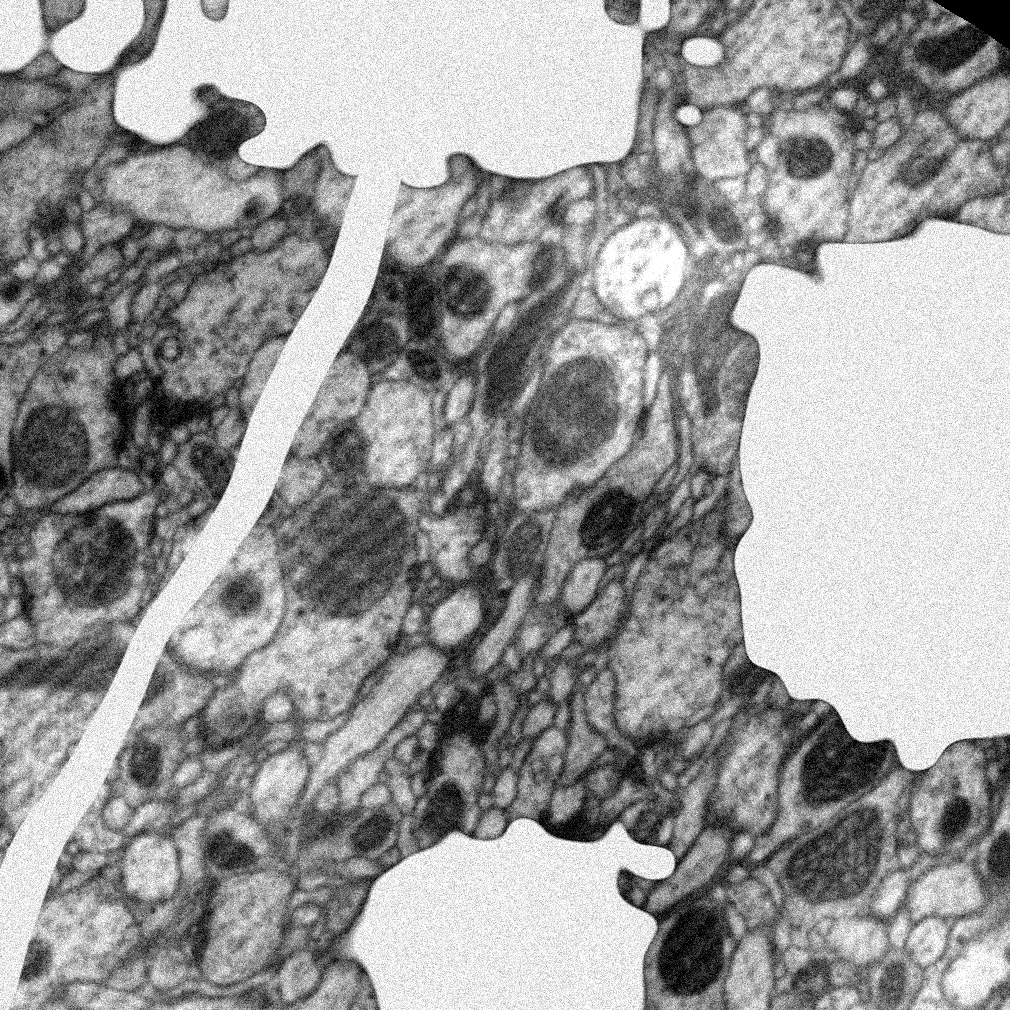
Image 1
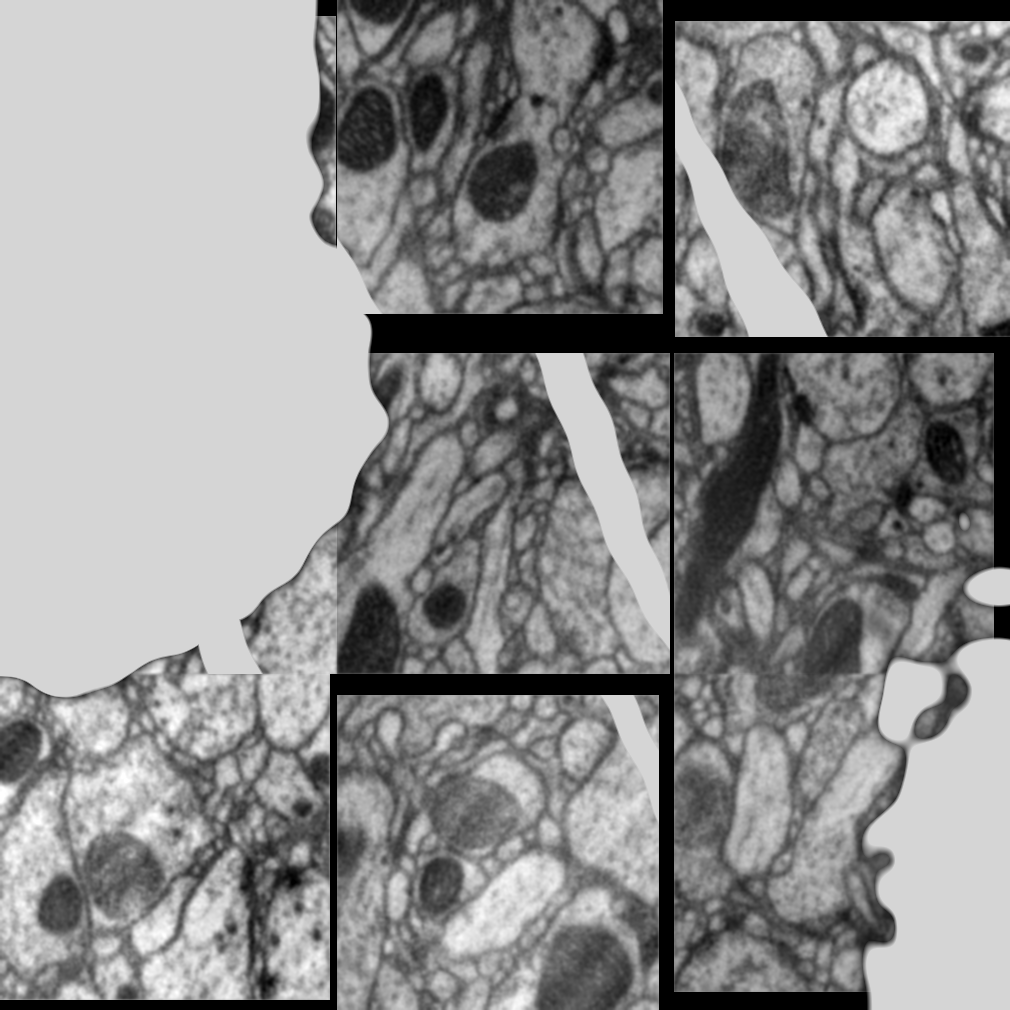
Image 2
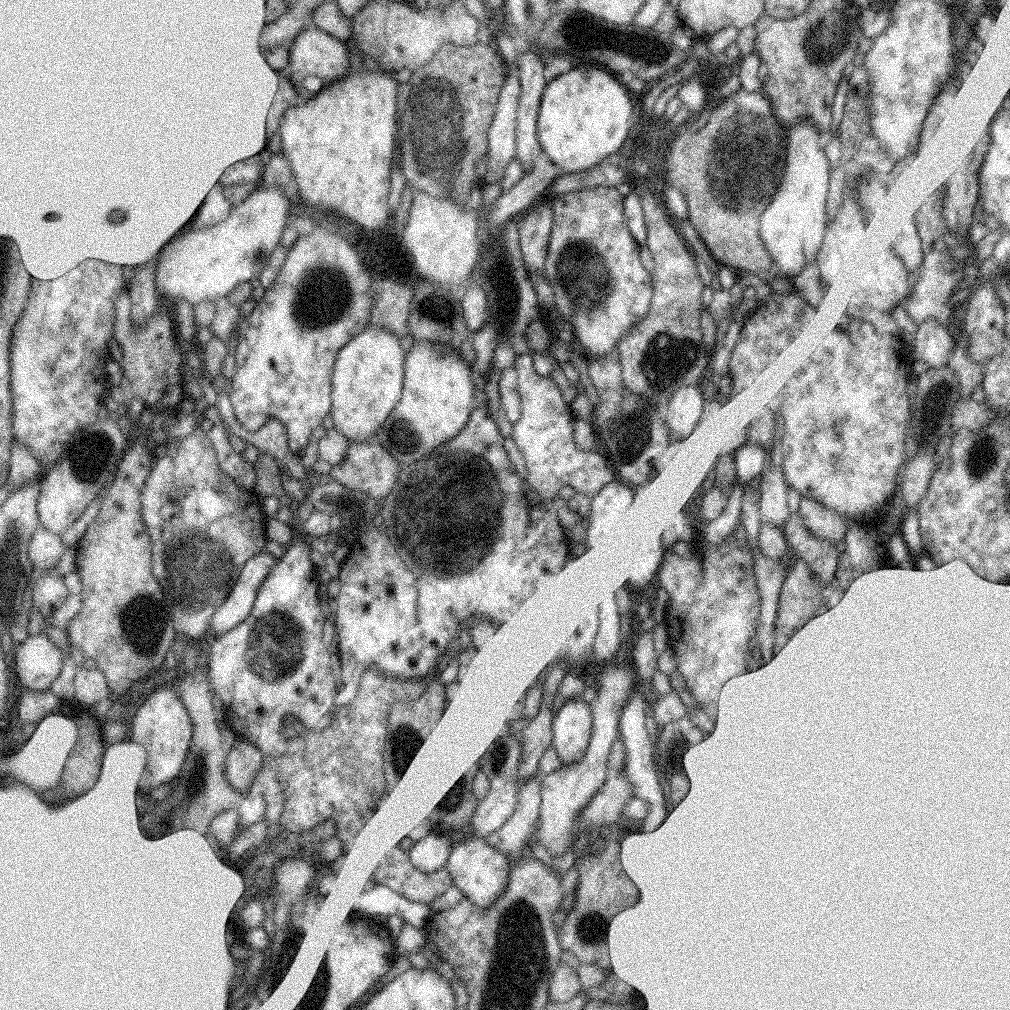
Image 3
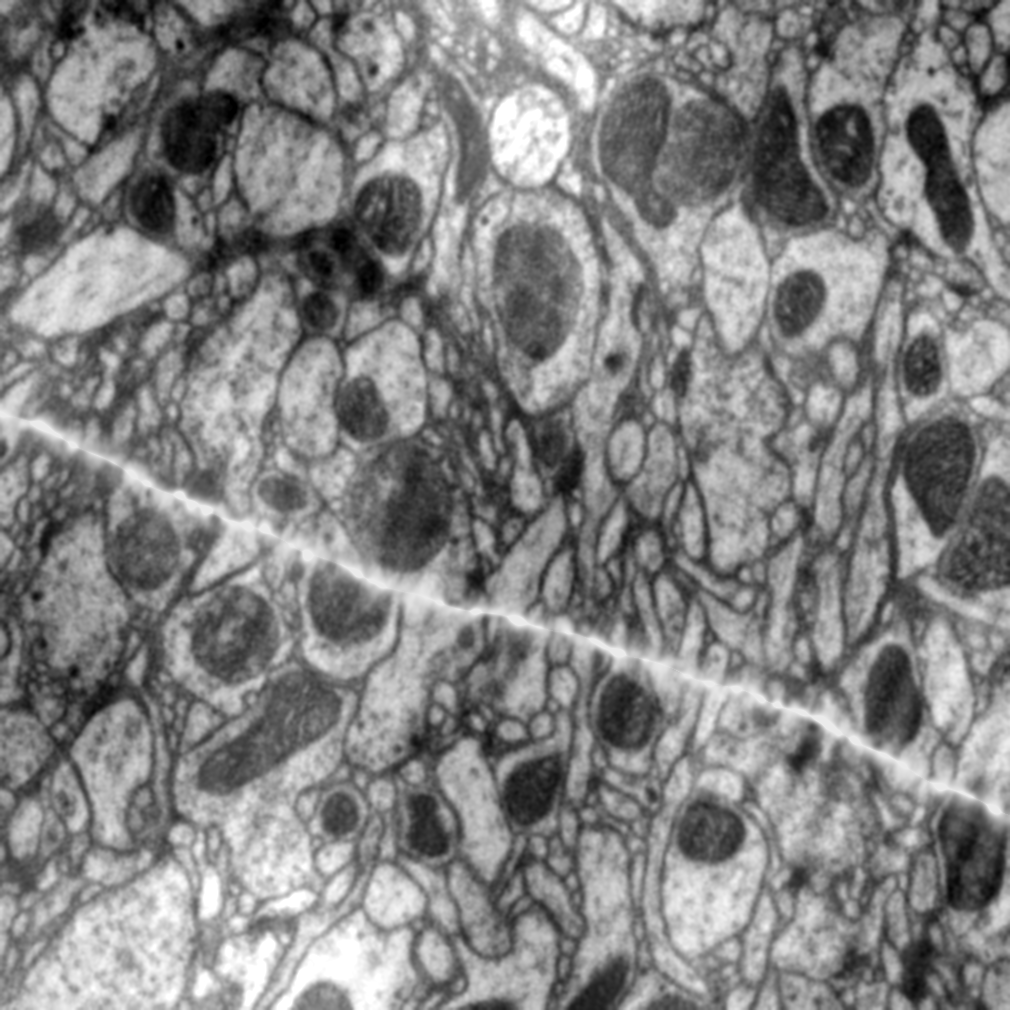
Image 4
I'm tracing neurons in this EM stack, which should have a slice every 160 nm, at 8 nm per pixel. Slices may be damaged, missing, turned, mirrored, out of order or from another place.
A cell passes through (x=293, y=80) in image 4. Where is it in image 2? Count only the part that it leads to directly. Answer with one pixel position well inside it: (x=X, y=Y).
(x=583, y=745)

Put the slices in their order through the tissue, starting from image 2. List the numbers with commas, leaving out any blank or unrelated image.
2, 3, 1, 4

